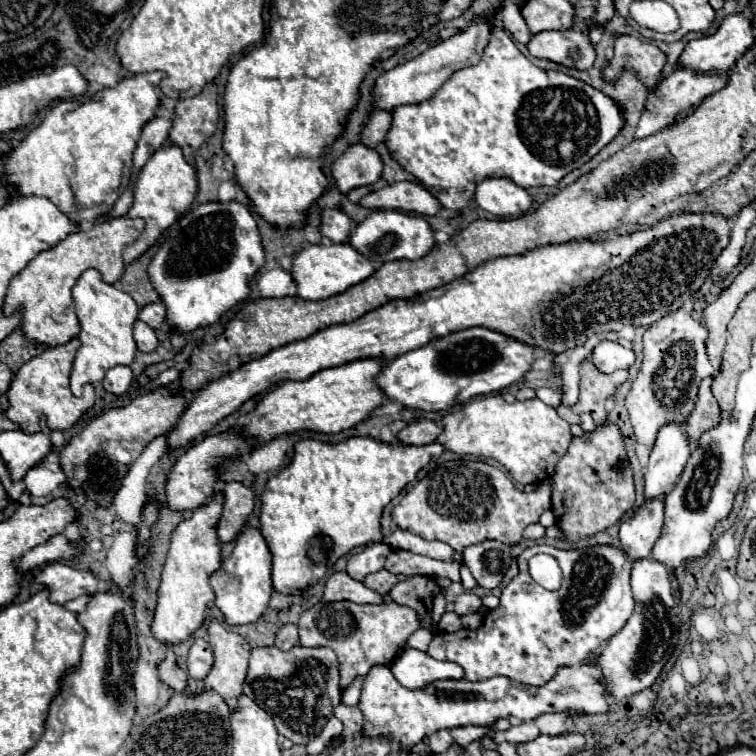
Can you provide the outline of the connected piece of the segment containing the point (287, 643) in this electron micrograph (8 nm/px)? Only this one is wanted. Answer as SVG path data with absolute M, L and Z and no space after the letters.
M288 623L288 625L282 625L278 635L276 635L276 641L274 641L274 647L282 649L282 651L288 651L292 649L294 645L298 645L298 627Z

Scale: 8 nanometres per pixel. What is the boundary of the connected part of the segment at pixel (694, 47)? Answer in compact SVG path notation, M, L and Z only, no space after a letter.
M736 13L736 15L726 17L714 35L688 41L688 45L678 57L678 65L680 69L692 69L694 73L726 73L732 69L734 61L742 57L752 45L754 45L752 23L742 13Z

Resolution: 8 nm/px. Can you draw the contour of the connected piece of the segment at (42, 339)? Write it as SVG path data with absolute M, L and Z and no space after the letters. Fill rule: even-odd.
M104 219L96 221L92 229L70 233L64 241L54 245L52 249L42 251L32 259L12 281L4 301L4 313L20 313L20 329L32 345L64 345L74 339L80 331L70 289L78 281L78 277L96 265L104 265L104 271L124 271L122 251L126 245L132 245L136 237L142 233L142 219Z

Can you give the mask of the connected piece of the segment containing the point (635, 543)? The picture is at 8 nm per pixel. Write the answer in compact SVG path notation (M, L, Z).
M646 499L620 523L620 545L630 559L650 557L664 523L664 499Z

